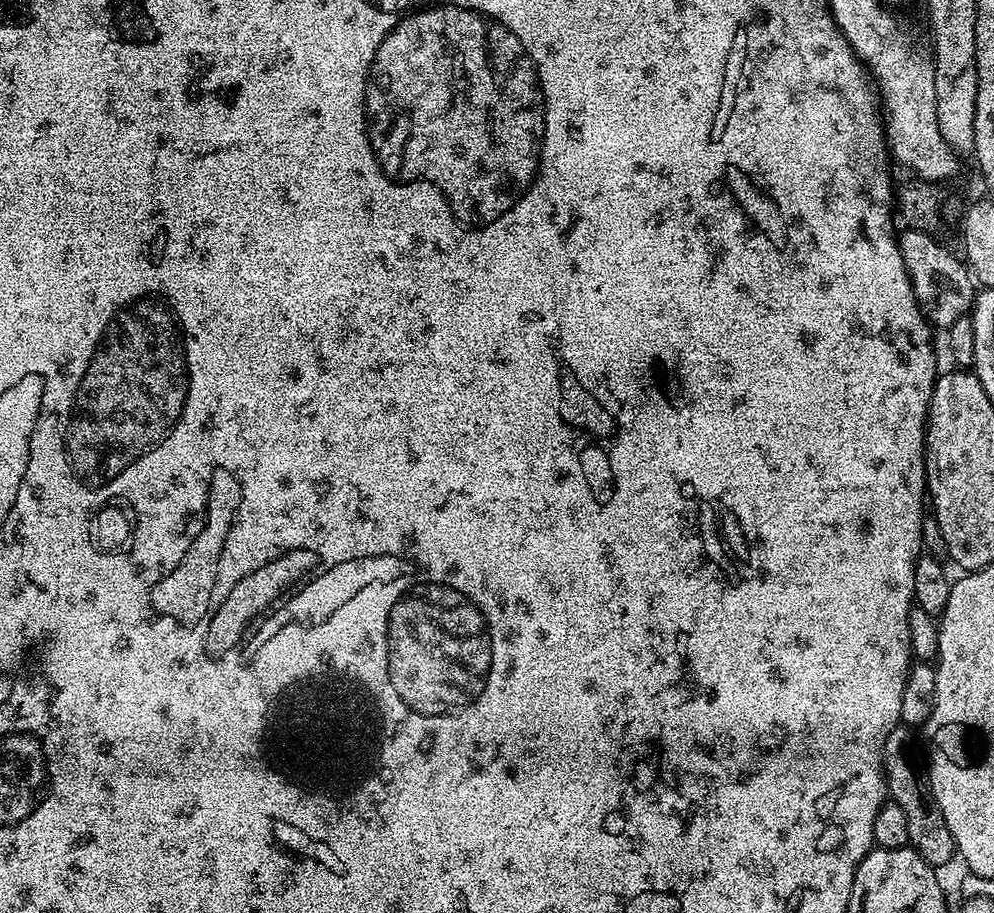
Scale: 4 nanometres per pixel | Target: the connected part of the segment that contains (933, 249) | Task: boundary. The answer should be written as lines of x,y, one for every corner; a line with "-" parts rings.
908,228
899,233
900,254
908,271
916,301
929,325
937,324
946,330
954,322
965,319
974,303
974,281
961,257
943,248
930,232

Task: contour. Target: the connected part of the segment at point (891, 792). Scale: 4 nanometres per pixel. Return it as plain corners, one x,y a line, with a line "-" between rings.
898,726
888,735
884,743
884,779
886,792
891,803
902,806
906,814
906,822
910,826
909,845
916,849
927,864
939,866
948,864
957,855
954,834
950,834
950,826
946,826
946,818
942,818
942,810
936,805
936,799
932,797
932,791
928,785
925,773
916,765
912,757
912,744
916,736
911,727

